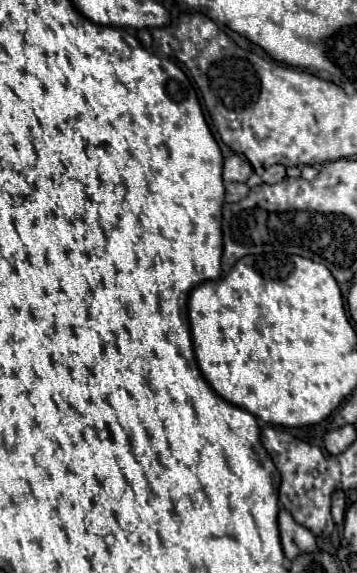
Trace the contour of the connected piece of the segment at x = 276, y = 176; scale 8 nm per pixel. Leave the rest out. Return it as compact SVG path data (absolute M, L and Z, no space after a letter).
M275 164L275 166L269 166L269 168L263 172L261 178L263 178L265 184L277 184L277 182L281 182L285 176L287 176L287 174L285 174L285 166Z

